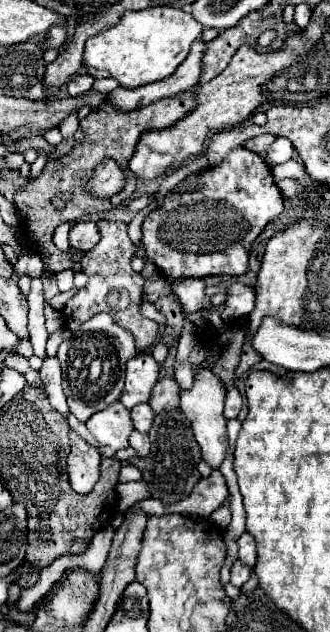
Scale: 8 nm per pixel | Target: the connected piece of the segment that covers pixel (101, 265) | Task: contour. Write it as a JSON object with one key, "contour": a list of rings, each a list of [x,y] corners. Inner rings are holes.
{"contour":[[[97,221],[97,229],[101,233],[101,241],[85,253],[81,259],[81,271],[89,277],[87,285],[67,301],[65,309],[61,311],[65,327],[71,331],[77,331],[79,325],[83,325],[87,319],[91,319],[97,313],[109,313],[117,325],[125,327],[133,333],[137,351],[145,351],[151,347],[157,339],[157,325],[143,317],[139,311],[141,297],[143,297],[143,277],[141,273],[135,273],[131,269],[131,259],[135,255],[135,245],[127,235],[125,223],[111,223],[111,221]]]}

